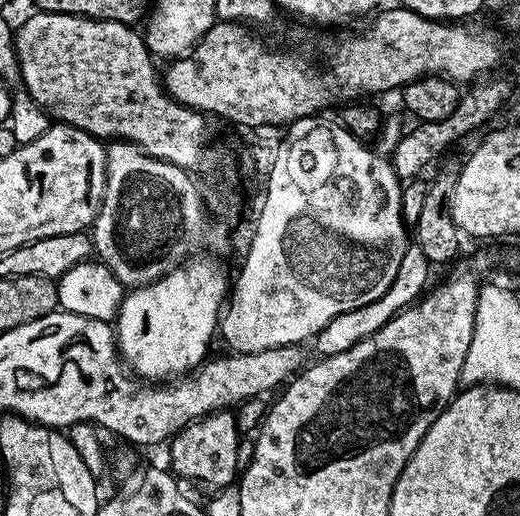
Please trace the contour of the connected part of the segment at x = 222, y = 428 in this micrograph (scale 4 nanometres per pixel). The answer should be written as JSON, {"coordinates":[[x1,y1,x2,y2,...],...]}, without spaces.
{"coordinates":[[230,411,211,413,197,421,191,421,169,438,169,468,179,478,199,481,210,489,226,489,230,484,230,488,235,484,240,473,240,461,238,465,238,425,232,414]]}

